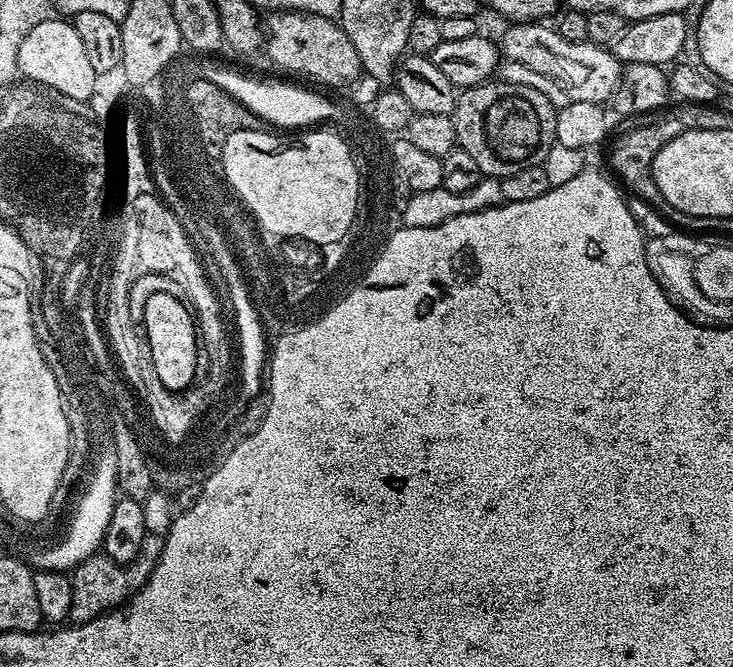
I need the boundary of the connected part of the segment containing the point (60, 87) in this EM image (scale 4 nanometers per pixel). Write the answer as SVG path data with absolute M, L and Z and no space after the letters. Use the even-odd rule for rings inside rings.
M64 18L42 21L26 34L22 44L18 46L17 66L19 75L25 81L45 89L53 88L54 91L80 102L87 102L98 83L98 73L94 66L90 66L86 49L78 39L75 23Z

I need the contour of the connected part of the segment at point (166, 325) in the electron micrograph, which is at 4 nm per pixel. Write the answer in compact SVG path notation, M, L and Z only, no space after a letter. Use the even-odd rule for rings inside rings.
M153 294L146 304L142 332L148 339L146 356L152 359L151 375L154 380L162 382L166 392L180 394L183 388L192 384L192 379L198 376L198 354L201 345L198 343L198 325L190 311L189 305L183 299L170 294Z

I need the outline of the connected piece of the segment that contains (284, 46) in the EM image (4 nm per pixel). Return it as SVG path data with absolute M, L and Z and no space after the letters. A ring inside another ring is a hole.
M276 10L271 13L266 24L266 52L284 72L309 76L320 84L329 84L332 88L351 85L362 75L358 52L347 37L346 31L335 19L310 14L309 12L289 12Z

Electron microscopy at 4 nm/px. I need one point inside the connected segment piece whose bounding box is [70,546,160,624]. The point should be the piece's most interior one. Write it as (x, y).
(100, 585)

